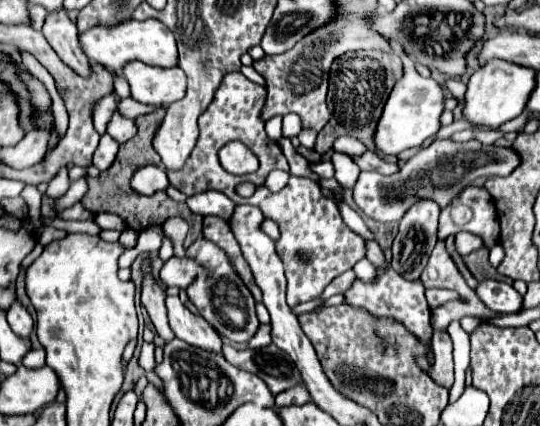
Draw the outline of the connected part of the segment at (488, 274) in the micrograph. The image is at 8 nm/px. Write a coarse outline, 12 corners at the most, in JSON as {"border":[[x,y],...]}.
{"border":[[482,247],[464,257],[478,281],[496,279],[496,269]]}

